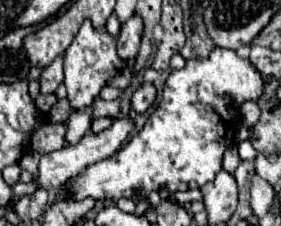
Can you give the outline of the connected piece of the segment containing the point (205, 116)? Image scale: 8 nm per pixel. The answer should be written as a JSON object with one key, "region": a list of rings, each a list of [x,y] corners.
{"region":[[[214,48],[208,58],[194,58],[186,60],[182,70],[174,70],[164,86],[162,104],[154,110],[148,124],[144,124],[142,132],[134,136],[120,152],[112,158],[96,162],[86,168],[86,174],[70,180],[72,198],[82,200],[92,196],[96,200],[112,200],[118,202],[120,198],[128,198],[134,204],[146,200],[150,192],[166,188],[170,192],[186,192],[190,188],[202,188],[222,170],[222,156],[224,150],[232,144],[238,126],[240,126],[240,106],[244,102],[258,102],[264,92],[264,80],[256,66],[250,60],[240,58],[234,50],[228,48]]]}

